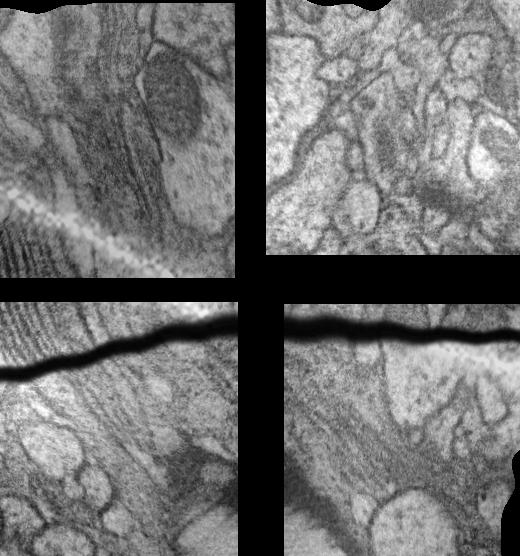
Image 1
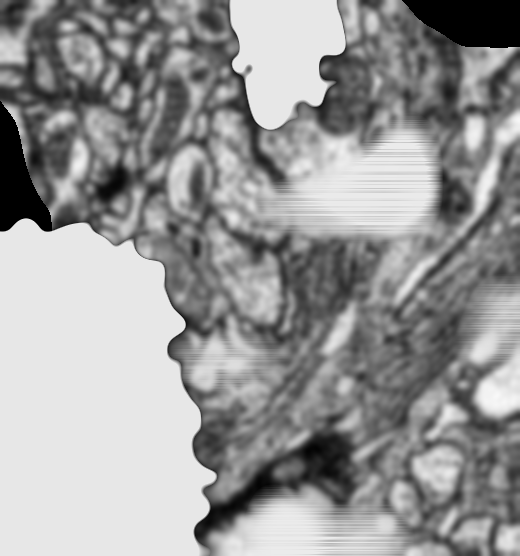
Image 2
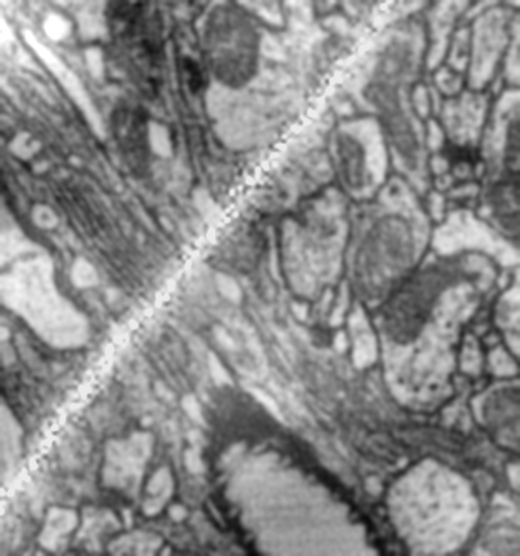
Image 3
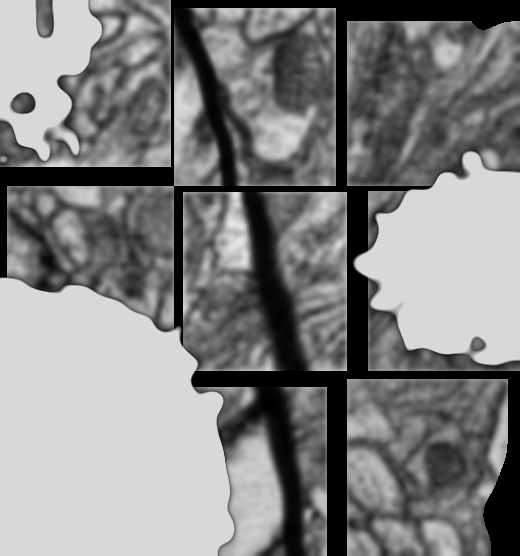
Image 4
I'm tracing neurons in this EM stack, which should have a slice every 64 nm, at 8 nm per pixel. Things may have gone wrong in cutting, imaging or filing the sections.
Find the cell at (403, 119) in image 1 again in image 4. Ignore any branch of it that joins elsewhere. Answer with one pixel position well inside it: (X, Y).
(131, 57)

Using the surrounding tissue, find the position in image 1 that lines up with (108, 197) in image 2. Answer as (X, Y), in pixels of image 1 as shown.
(449, 207)

